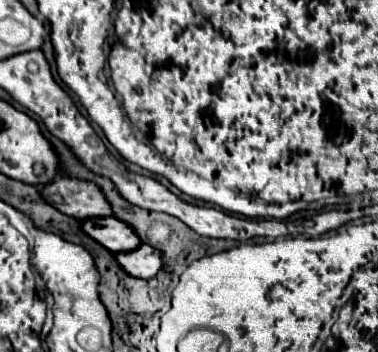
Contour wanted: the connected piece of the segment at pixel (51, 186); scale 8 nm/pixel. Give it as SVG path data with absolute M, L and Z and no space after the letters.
M55 179L41 189L43 199L59 209L61 213L67 213L67 217L75 217L79 221L91 219L91 217L109 217L111 207L105 201L103 193L97 185L79 181L79 179Z

